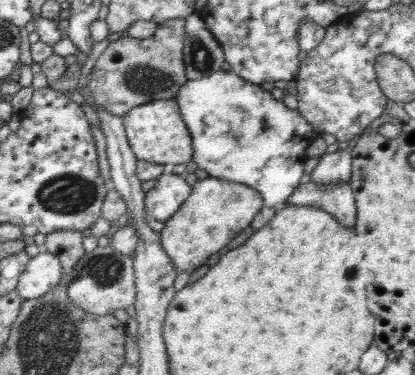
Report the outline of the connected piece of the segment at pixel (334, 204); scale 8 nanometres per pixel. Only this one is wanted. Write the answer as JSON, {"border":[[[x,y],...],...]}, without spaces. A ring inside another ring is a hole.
{"border":[[[309,178],[301,180],[284,205],[288,202],[292,205],[318,207],[333,215],[344,227],[354,227],[357,220],[356,200],[349,181],[316,183]]]}

